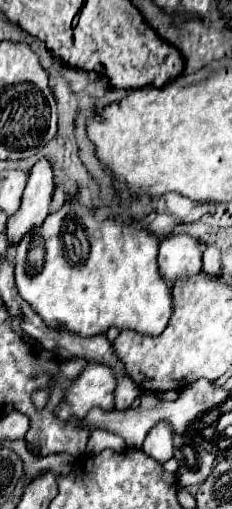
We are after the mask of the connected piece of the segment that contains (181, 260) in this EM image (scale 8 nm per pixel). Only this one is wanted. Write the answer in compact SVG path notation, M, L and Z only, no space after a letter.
M186 234L166 236L160 242L160 252L158 252L160 276L170 284L174 284L182 278L198 274L202 270L204 248L206 246L202 242Z

